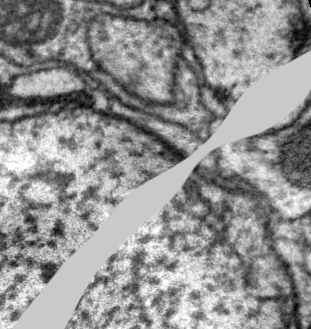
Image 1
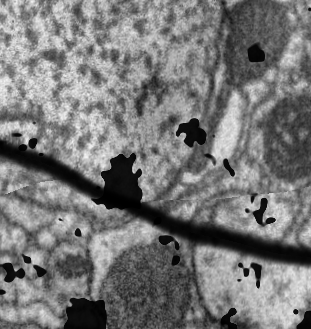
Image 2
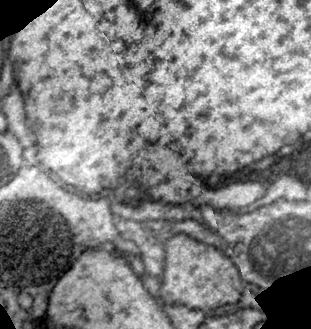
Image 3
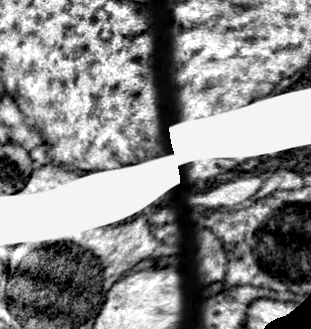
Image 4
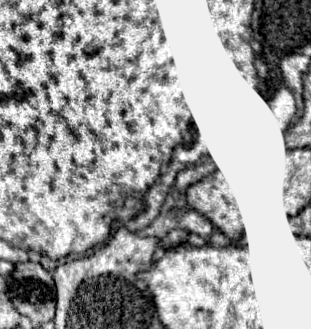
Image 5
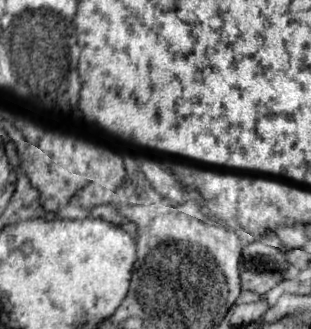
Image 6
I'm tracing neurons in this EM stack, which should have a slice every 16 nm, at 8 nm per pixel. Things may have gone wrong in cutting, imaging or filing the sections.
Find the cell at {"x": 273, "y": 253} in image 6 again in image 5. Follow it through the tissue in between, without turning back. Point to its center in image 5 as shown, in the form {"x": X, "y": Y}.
{"x": 34, "y": 290}

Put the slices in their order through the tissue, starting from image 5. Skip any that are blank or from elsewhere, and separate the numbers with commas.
5, 3, 4, 6, 2, 1

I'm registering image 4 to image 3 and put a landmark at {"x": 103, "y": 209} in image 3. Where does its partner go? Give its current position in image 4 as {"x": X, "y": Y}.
{"x": 140, "y": 228}

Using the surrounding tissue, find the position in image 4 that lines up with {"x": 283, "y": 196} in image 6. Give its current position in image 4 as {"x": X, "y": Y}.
{"x": 59, "y": 105}

